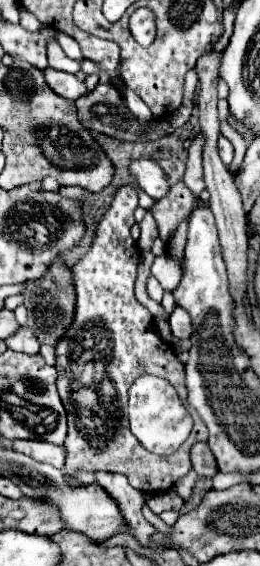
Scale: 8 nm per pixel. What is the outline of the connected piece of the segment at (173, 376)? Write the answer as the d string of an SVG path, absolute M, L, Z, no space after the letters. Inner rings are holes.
M128 186L118 188L108 210L96 224L88 250L70 268L76 290L76 310L70 328L56 342L54 348L58 370L58 394L68 412L64 474L72 476L76 468L84 468L90 472L122 472L128 476L134 488L142 492L158 492L170 490L176 480L190 472L190 448L196 442L206 442L208 430L198 412L186 406L188 414L194 418L190 438L174 454L158 456L144 450L144 446L128 428L128 390L140 374L158 374L160 378L170 380L178 396L186 398L186 388L182 384L184 364L174 354L174 348L156 334L152 314L134 296L140 248L130 238L130 226L134 224L136 208L136 190ZM82 390L96 392L96 402L90 410L82 410Z

